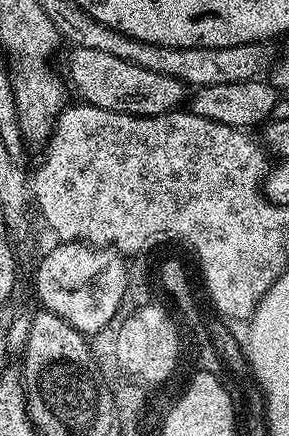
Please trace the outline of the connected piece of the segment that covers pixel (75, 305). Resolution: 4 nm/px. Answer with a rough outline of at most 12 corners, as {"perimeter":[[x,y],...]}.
{"perimeter":[[55,246],[34,273],[46,311],[96,335],[98,297],[126,294],[113,247]]}

